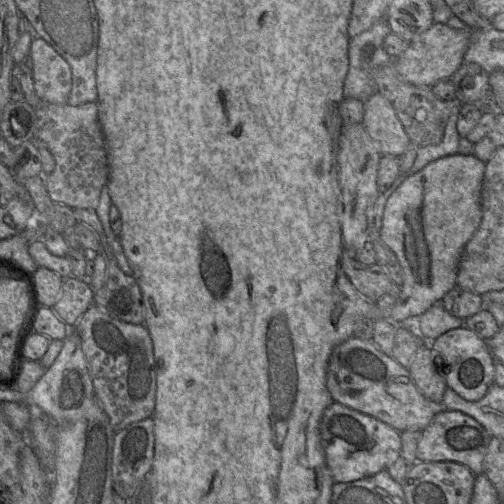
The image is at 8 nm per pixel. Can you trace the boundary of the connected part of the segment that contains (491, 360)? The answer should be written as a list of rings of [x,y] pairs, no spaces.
[[[461,326],[451,329],[433,341],[426,341],[426,345],[431,347],[433,358],[437,354],[441,356],[443,371],[440,369],[438,369],[438,371],[444,376],[447,388],[454,390],[463,399],[468,401],[479,401],[485,396],[491,385],[494,384],[495,358],[489,348],[487,340],[481,338],[468,327]]]

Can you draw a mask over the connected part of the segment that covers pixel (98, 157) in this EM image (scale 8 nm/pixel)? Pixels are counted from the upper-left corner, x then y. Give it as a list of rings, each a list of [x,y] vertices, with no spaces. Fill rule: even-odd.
[[[40,101],[35,113],[35,140],[46,145],[56,165],[52,173],[44,175],[50,198],[72,209],[95,210],[101,190],[108,182],[108,159],[96,102],[71,106]]]

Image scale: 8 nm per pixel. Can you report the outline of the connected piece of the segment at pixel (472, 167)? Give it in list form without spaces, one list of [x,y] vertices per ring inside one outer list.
[[[455,153],[450,156],[439,158],[427,164],[417,173],[406,178],[398,188],[391,194],[386,202],[382,219],[382,226],[379,232],[379,238],[395,253],[403,272],[403,284],[399,297],[395,300],[394,306],[390,311],[390,321],[397,325],[407,326],[407,322],[416,321],[417,318],[427,311],[434,304],[440,303],[441,299],[455,286],[457,286],[457,273],[460,257],[467,242],[479,228],[482,218],[481,208],[481,189],[485,173],[485,163],[473,154],[463,155]]]

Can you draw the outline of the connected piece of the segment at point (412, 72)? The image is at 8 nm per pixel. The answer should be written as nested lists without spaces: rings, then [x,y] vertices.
[[[434,22],[430,28],[408,42],[403,54],[394,59],[395,67],[406,82],[415,86],[431,87],[452,77],[464,63],[469,43],[470,32],[467,28],[453,29],[446,24]]]

